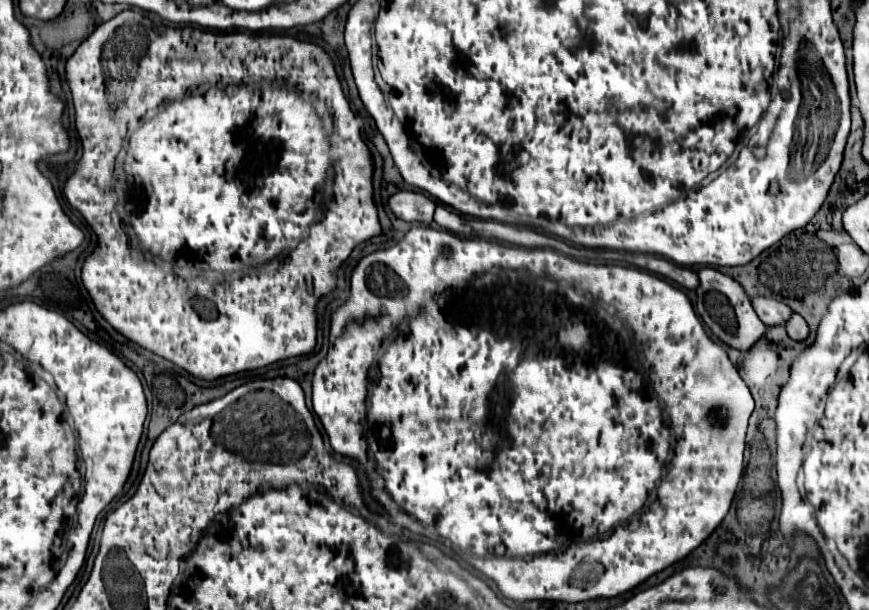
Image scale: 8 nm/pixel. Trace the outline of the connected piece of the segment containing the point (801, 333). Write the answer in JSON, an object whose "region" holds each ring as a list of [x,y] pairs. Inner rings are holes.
{"region":[[[793,314],[791,320],[789,320],[789,324],[785,328],[787,328],[787,334],[793,340],[797,340],[797,342],[807,340],[807,336],[809,336],[809,326],[807,326],[807,322],[799,314]]]}

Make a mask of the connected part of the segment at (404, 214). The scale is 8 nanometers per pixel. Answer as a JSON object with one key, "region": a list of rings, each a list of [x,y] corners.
{"region":[[[401,190],[401,192],[397,192],[397,194],[393,194],[389,198],[389,206],[395,212],[395,216],[405,220],[405,222],[431,224],[435,208],[437,208],[437,202],[427,198],[421,192]]]}

